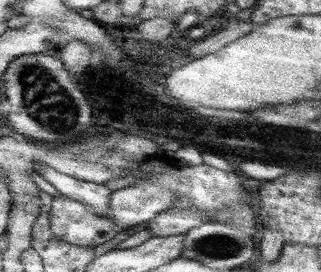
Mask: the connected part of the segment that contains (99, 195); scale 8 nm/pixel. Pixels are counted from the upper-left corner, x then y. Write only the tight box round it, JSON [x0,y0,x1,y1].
[36,164,113,214]

